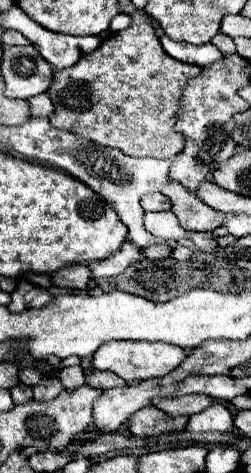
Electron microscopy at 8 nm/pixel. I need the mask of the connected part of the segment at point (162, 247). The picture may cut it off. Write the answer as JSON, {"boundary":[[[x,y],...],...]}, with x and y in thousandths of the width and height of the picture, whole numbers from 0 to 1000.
{"boundary":[[[614,516],[614,520],[582,520],[566,524],[566,537],[590,545],[590,550],[645,550],[661,541],[677,541],[685,524],[669,516]]]}

